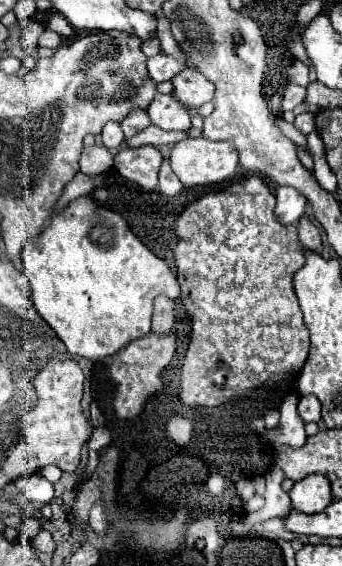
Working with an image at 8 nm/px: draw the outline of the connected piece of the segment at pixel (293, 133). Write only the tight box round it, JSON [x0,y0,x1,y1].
[277,121,309,153]

